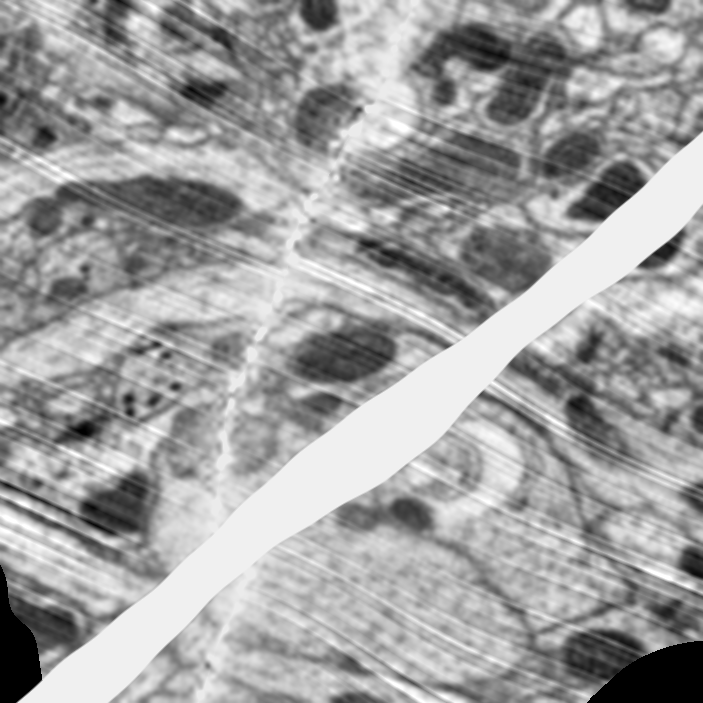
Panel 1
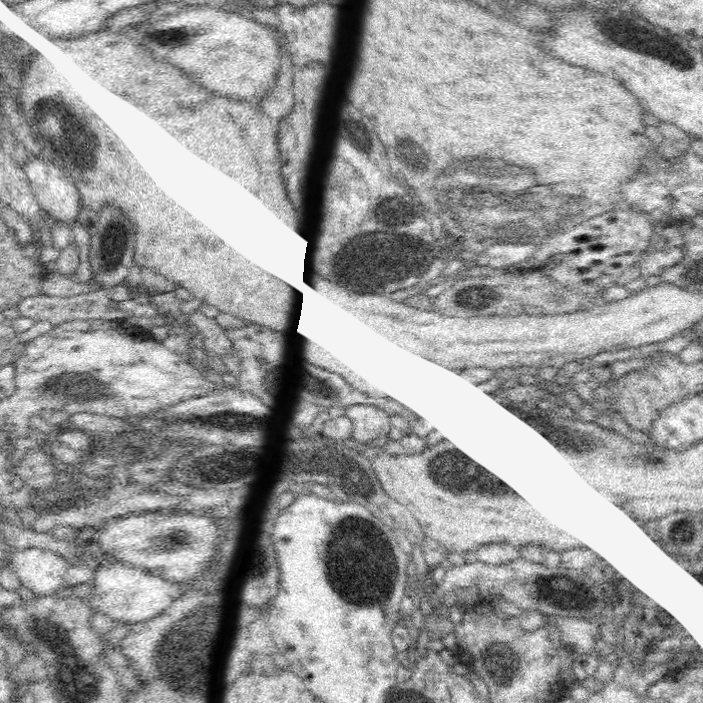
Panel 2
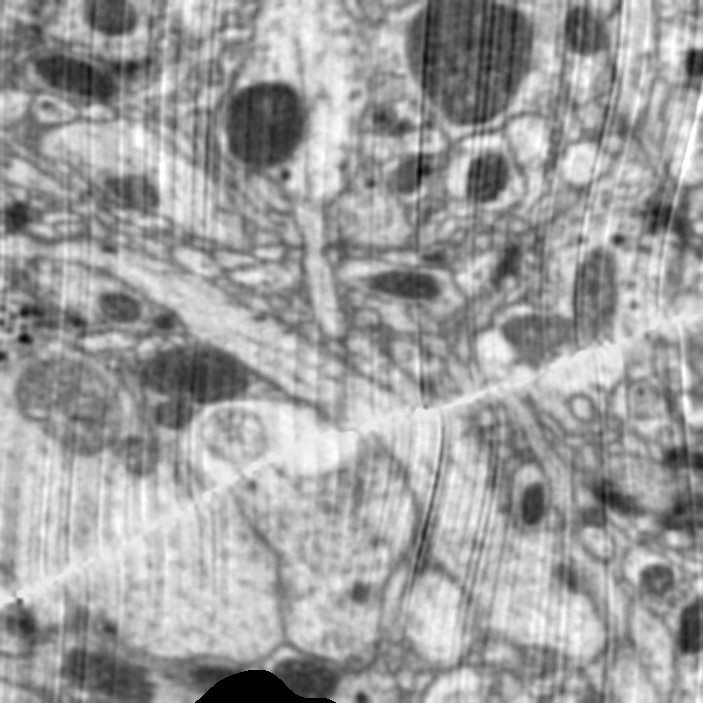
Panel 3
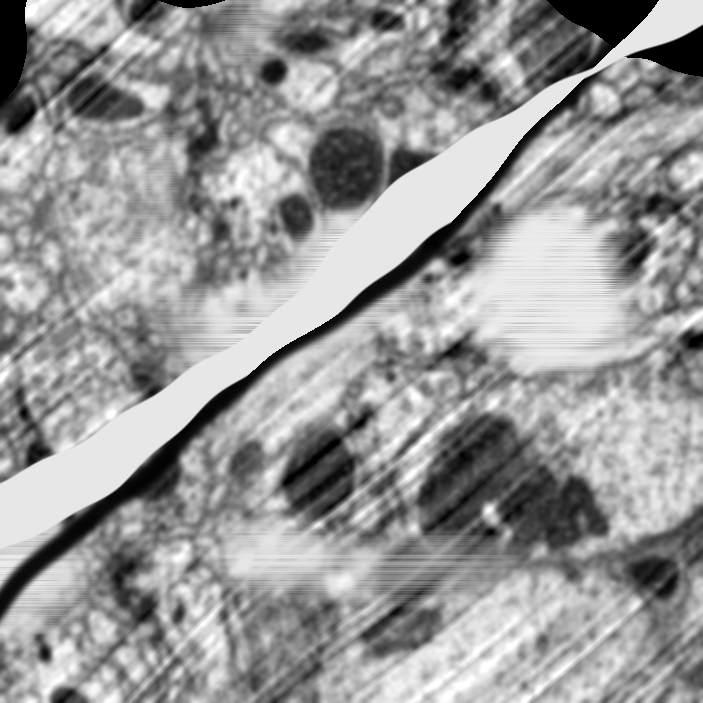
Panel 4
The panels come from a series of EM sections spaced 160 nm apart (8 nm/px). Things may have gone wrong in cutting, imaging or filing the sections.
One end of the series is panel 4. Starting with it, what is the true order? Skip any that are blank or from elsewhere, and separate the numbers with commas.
4, 3, 2, 1

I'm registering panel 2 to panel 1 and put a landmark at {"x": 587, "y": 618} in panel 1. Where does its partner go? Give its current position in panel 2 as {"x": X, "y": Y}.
{"x": 321, "y": 17}

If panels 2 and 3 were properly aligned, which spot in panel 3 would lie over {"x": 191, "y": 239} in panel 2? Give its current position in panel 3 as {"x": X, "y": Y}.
{"x": 460, "y": 470}

